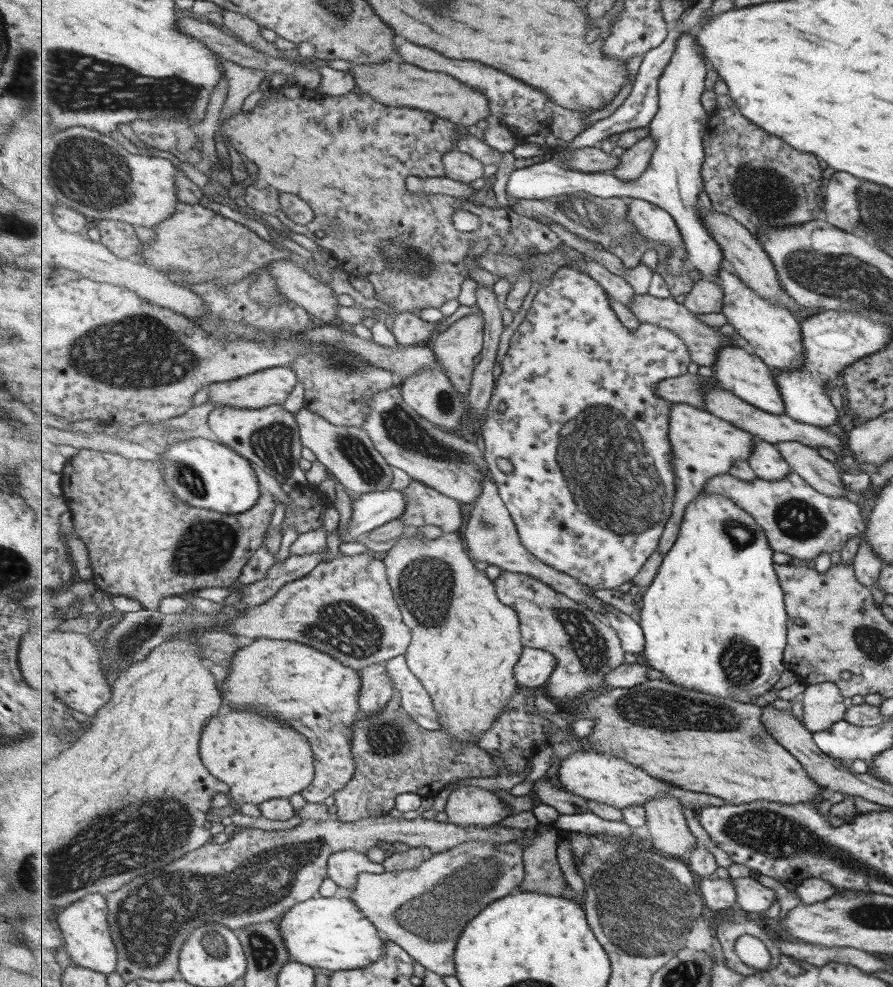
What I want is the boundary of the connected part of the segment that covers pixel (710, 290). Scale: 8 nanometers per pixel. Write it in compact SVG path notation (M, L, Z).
M701 278L695 282L692 291L685 296L684 304L695 314L722 312L724 290L721 285Z

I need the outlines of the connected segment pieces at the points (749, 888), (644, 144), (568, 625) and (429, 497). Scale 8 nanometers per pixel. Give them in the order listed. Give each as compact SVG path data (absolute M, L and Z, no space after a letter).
M751 877L732 878L737 889L737 900L743 912L762 913L777 901L777 894L771 889L771 885L763 886L758 879Z
M652 136L640 140L620 156L620 165L613 170L621 180L637 180L649 166L656 142Z
M505 570L494 585L499 601L514 608L520 616L524 646L545 649L558 658L558 667L547 684L556 704L572 705L581 694L607 687L604 678L625 662L626 650L615 628L603 624L589 607L559 593L538 577Z
M411 478L410 481L410 485L402 490L407 502L405 514L400 518L409 529L432 525L443 533L456 533L463 526L461 502L419 480Z

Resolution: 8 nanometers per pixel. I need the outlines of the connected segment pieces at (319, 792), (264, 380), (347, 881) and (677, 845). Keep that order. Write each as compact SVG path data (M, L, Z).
M269 638L245 641L228 667L231 672L218 687L233 708L257 710L265 716L279 714L281 720L307 736L314 748L316 768L314 782L302 792L307 802L323 803L352 781L358 770L352 740L362 690L359 671L309 644Z
M280 366L267 368L261 372L255 372L237 380L210 384L209 387L205 387L203 390L208 394L208 402L218 404L219 407L235 406L247 409L259 409L271 405L285 404L299 381L297 371L294 368Z
M345 850L333 853L327 860L328 878L338 886L354 889L361 872L383 874L384 864L373 862L366 853L356 850Z
M673 793L658 796L645 804L647 826L652 836L653 849L663 852L668 858L688 859L697 846L697 838L687 826L687 818L681 810L681 805L683 804L679 795L673 795Z

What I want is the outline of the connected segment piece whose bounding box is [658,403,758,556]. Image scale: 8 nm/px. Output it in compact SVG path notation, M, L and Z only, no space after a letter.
M674 403L670 412L670 441L675 453L675 471L677 471L677 498L675 498L672 515L665 528L663 538L658 547L665 556L681 532L681 523L687 512L687 507L704 492L706 485L717 476L730 473L735 462L747 462L753 454L754 442L757 436L743 428L715 416L705 408L700 409L691 404Z

